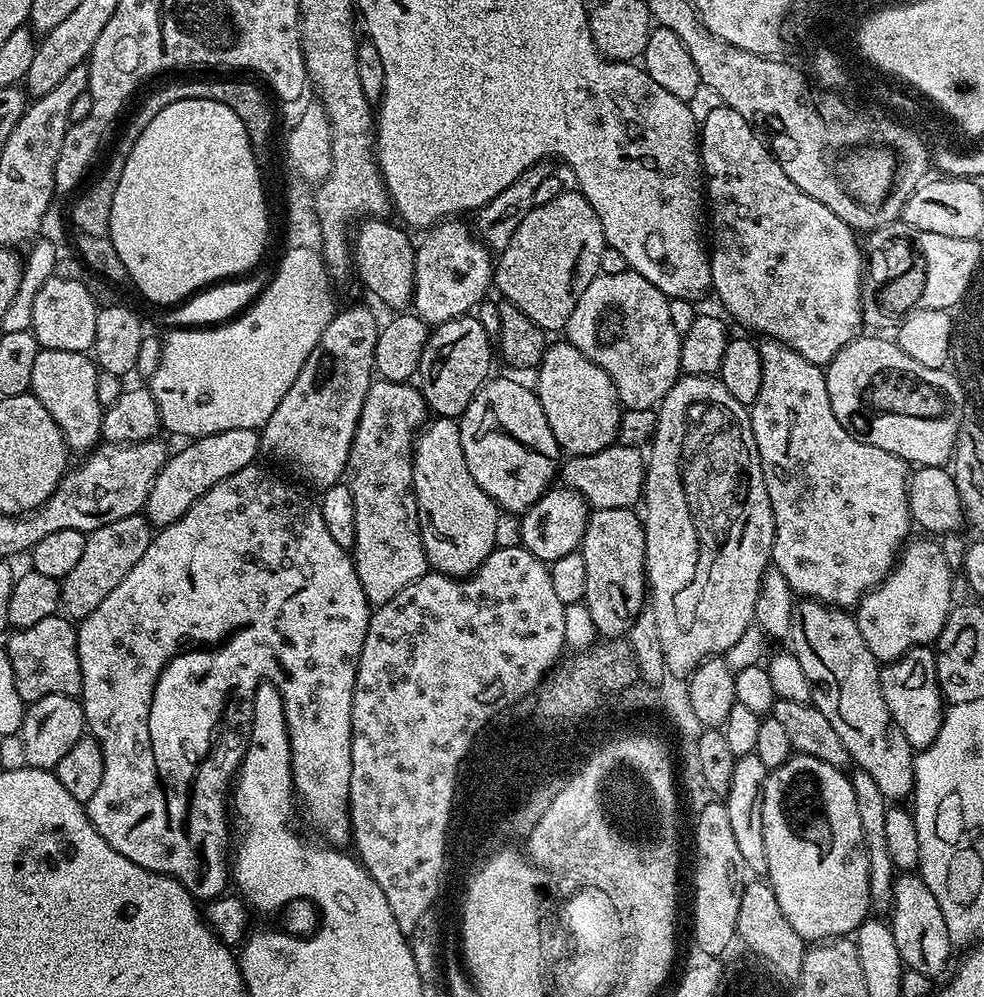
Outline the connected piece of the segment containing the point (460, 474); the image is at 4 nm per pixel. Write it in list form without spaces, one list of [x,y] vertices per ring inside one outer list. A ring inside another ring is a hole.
[[[436,418],[421,427],[412,454],[412,492],[416,496],[422,546],[429,569],[453,578],[477,572],[497,547],[498,509],[486,490],[474,482],[470,466],[466,466],[460,426],[455,419]]]

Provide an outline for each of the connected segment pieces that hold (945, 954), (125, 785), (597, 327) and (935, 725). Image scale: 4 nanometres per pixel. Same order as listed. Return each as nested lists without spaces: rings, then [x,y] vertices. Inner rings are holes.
[[[919,874],[897,875],[892,888],[890,923],[894,946],[898,946],[905,969],[933,978],[939,978],[944,971],[949,971],[948,959],[952,956],[954,941],[950,930],[946,930],[946,918],[942,918],[942,906],[938,906],[938,898],[930,894],[930,886]]]
[[[249,466],[238,470],[234,474],[230,474],[230,478],[222,478],[213,488],[206,490],[206,494],[202,494],[202,498],[198,498],[194,502],[194,506],[190,506],[190,510],[186,510],[186,514],[182,514],[182,518],[178,518],[172,524],[167,524],[165,528],[159,529],[153,535],[150,546],[146,550],[146,554],[142,554],[142,558],[138,558],[138,562],[134,562],[134,570],[130,570],[130,574],[126,574],[126,578],[122,578],[122,582],[118,582],[118,586],[114,586],[114,590],[110,590],[109,596],[105,598],[98,610],[94,610],[79,621],[76,628],[76,645],[78,646],[78,662],[82,670],[82,686],[80,687],[80,695],[78,697],[84,706],[84,722],[87,731],[92,739],[100,741],[100,749],[102,750],[102,758],[104,759],[104,769],[102,770],[102,783],[99,784],[94,798],[86,801],[88,810],[88,820],[98,830],[98,834],[102,834],[102,838],[106,838],[106,842],[114,850],[118,850],[118,854],[122,854],[126,858],[130,858],[130,862],[134,862],[138,866],[142,866],[151,872],[162,872],[166,876],[172,876],[174,879],[187,890],[191,896],[195,896],[197,901],[207,902],[215,900],[225,895],[226,889],[230,884],[230,840],[228,844],[228,816],[230,820],[230,781],[235,777],[240,760],[244,757],[246,747],[245,741],[231,740],[228,736],[216,732],[216,727],[220,724],[220,715],[227,708],[244,708],[247,709],[252,703],[252,698],[256,694],[256,688],[262,683],[270,683],[276,687],[278,694],[282,698],[282,706],[284,707],[284,717],[286,718],[286,726],[288,727],[288,737],[290,738],[290,750],[292,751],[292,787],[294,789],[295,799],[304,807],[304,816],[321,832],[323,839],[332,846],[344,846],[351,841],[352,823],[350,822],[350,814],[348,813],[348,795],[350,794],[350,742],[352,741],[352,703],[354,702],[354,678],[356,677],[356,663],[362,654],[362,642],[366,642],[366,630],[368,629],[368,617],[370,615],[370,605],[366,594],[362,590],[362,582],[358,582],[358,574],[356,573],[356,565],[352,563],[352,557],[342,546],[338,546],[338,542],[334,542],[334,538],[330,538],[330,530],[326,530],[326,522],[320,513],[320,505],[315,499],[307,500],[300,492],[295,492],[288,484],[283,484],[280,480],[272,480],[272,476],[266,469],[261,466]]]
[[[627,271],[622,274],[601,274],[595,276],[582,290],[574,314],[570,314],[566,329],[567,343],[580,351],[590,362],[594,362],[614,382],[616,395],[625,409],[655,409],[670,389],[675,386],[682,373],[680,370],[680,337],[681,332],[674,330],[674,321],[670,319],[669,297],[658,290],[646,278],[637,272]]]
[[[928,646],[912,648],[905,656],[887,661],[880,670],[880,685],[882,698],[886,698],[886,706],[894,722],[898,722],[898,730],[906,734],[906,742],[910,742],[913,750],[929,748],[934,738],[938,738],[938,730],[942,730],[946,711],[946,701],[936,677],[935,651]]]

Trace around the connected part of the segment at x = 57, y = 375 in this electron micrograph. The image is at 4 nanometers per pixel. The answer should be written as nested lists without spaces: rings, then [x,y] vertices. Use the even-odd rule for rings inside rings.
[[[41,348],[34,358],[31,393],[50,410],[50,418],[58,422],[64,440],[73,453],[87,454],[101,443],[104,408],[98,402],[98,378],[101,369],[87,352]]]

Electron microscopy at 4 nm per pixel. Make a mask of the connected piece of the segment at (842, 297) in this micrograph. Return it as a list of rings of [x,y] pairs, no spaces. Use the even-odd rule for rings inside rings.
[[[720,106],[716,108],[708,117],[703,117],[702,127],[698,132],[698,147],[700,149],[700,158],[702,161],[702,176],[706,181],[706,200],[710,205],[710,259],[712,261],[712,286],[711,291],[716,292],[720,299],[720,304],[741,324],[744,328],[749,328],[752,332],[761,332],[761,337],[770,340],[779,340],[781,344],[788,348],[793,348],[802,358],[806,358],[815,364],[826,366],[846,346],[851,340],[861,335],[864,319],[860,313],[860,286],[864,279],[864,265],[866,257],[862,251],[861,245],[856,244],[856,236],[852,233],[852,228],[847,219],[828,208],[823,202],[815,197],[803,192],[786,176],[782,166],[776,161],[775,156],[770,151],[769,145],[764,145],[758,137],[752,133],[753,125],[749,117],[744,116],[732,106]]]

